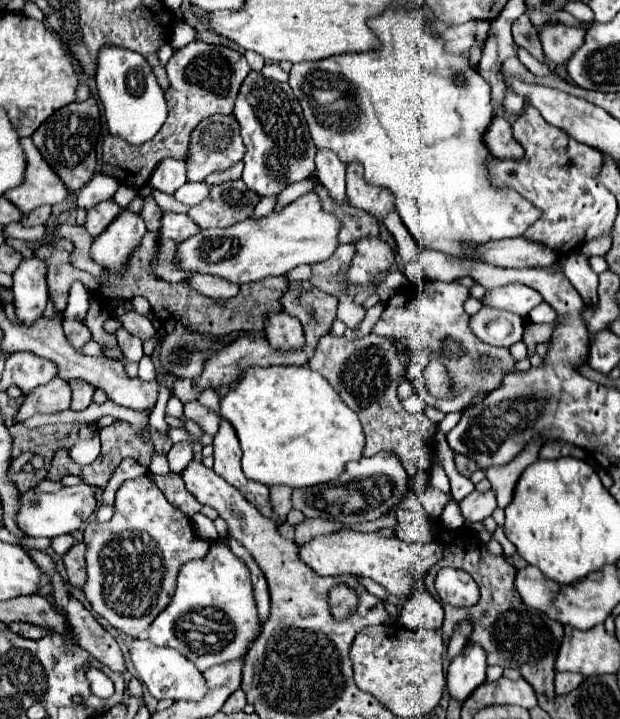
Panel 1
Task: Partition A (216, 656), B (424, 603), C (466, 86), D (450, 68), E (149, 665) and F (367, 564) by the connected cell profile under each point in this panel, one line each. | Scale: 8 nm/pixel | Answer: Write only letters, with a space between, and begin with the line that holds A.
A
B
C D
E
F

